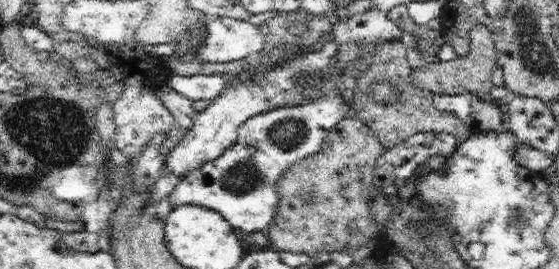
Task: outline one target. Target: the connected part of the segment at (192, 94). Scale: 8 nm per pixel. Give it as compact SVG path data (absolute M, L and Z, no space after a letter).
M172 74L167 84L192 101L208 102L219 95L227 81L231 79L229 77L228 74L225 76L222 74L191 76Z

